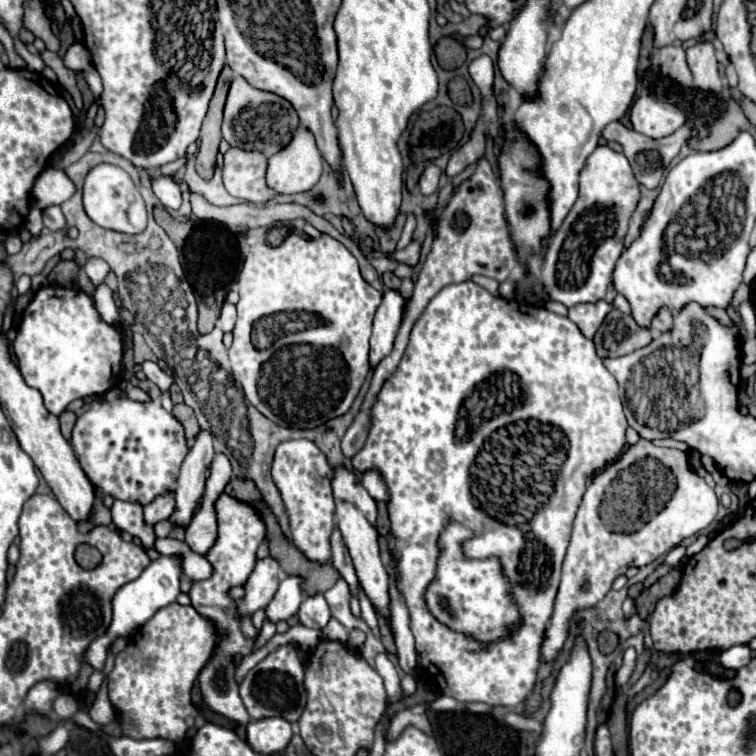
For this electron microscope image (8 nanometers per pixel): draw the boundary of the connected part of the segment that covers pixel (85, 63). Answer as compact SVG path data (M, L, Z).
M73 43L65 57L63 57L63 63L67 65L67 69L71 69L73 73L85 73L87 69L91 69L91 53L87 51L85 45L79 45L79 43Z

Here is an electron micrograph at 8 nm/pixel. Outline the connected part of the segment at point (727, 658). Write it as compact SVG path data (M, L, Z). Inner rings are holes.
M733 645L725 651L721 651L721 665L725 669L741 669L749 661L751 661L749 645Z

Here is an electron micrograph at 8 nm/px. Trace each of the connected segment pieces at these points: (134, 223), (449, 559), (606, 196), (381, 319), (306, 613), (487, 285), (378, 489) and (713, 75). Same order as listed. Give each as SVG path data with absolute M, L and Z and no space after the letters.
M103 163L89 171L83 185L83 205L91 221L95 221L105 229L123 231L123 233L141 233L147 225L147 211L139 191L135 189L131 177L121 167L115 165Z
M451 523L439 537L441 557L437 561L437 579L427 589L429 611L447 627L469 633L481 641L495 641L509 633L509 627L517 625L517 605L509 597L509 581L501 571L501 563L495 557L485 561L467 561L461 551L461 543L473 533L457 523Z
M601 145L589 155L579 173L579 197L543 253L541 283L549 299L573 307L579 303L595 303L605 297L615 261L625 247L623 239L627 235L629 219L641 197L639 187L641 185L623 153Z
M385 289L383 303L379 305L375 319L373 319L373 335L371 335L371 353L369 361L375 367L387 353L393 349L395 335L399 331L403 309L407 299L401 295L399 289Z
M313 595L313 597L305 597L301 607L299 607L299 623L309 627L309 629L323 629L331 615L329 615L329 605L325 601L323 595Z
M477 275L477 277L475 277L475 283L481 285L483 289L487 289L491 295L501 297L501 295L499 295L499 283L497 283L495 279L489 279L489 277L483 277L483 275Z
M375 471L363 473L361 483L363 483L363 487L369 491L369 495L371 495L375 501L387 501L387 499L389 499L389 497L387 497L387 487L385 487L383 479L381 479Z
M699 41L687 49L687 63L693 73L693 87L703 91L721 91L725 85L717 71L715 47L709 41Z

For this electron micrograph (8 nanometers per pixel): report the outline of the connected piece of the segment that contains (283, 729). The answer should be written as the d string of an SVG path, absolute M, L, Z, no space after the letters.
M281 717L249 721L247 725L247 743L261 755L273 755L283 751L291 741L291 735L291 723Z

